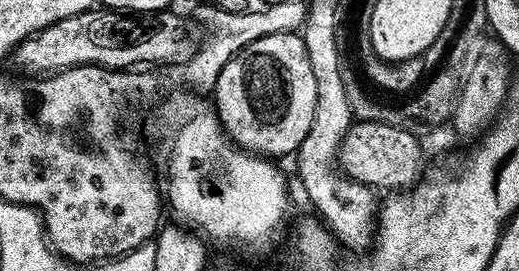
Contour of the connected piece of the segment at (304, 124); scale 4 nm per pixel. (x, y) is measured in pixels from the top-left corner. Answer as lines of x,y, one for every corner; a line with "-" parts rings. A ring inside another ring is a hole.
292,32
248,43
220,71
212,96
218,122
235,145
270,159
293,154
308,135
316,111
316,75
312,75
305,40

